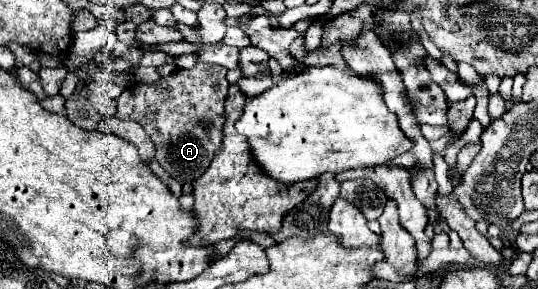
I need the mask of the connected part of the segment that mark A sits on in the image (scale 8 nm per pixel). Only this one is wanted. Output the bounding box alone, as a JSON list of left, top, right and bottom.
[117,62,229,184]

